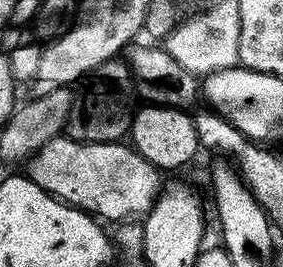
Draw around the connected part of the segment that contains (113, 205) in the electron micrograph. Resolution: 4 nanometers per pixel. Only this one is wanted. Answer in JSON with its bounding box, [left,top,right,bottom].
[26,137,162,221]

